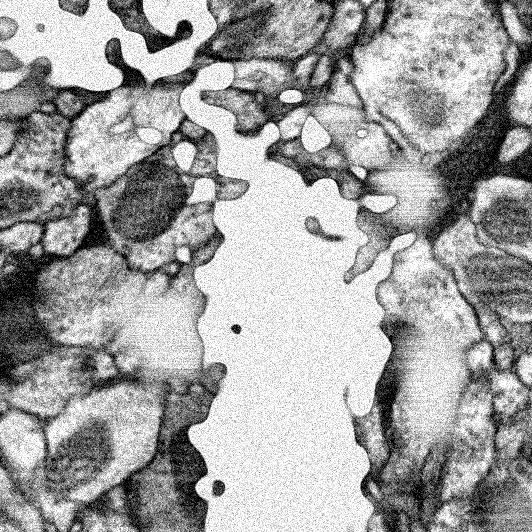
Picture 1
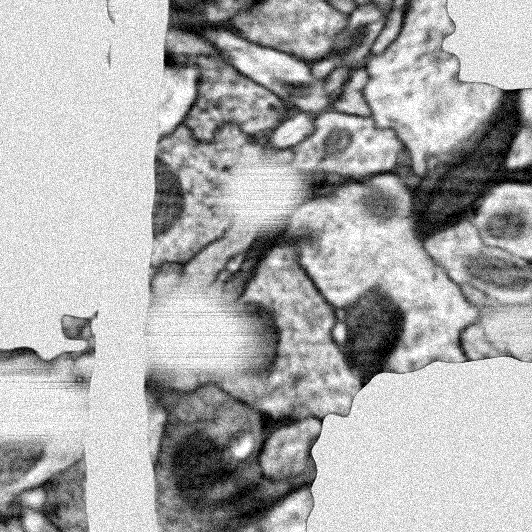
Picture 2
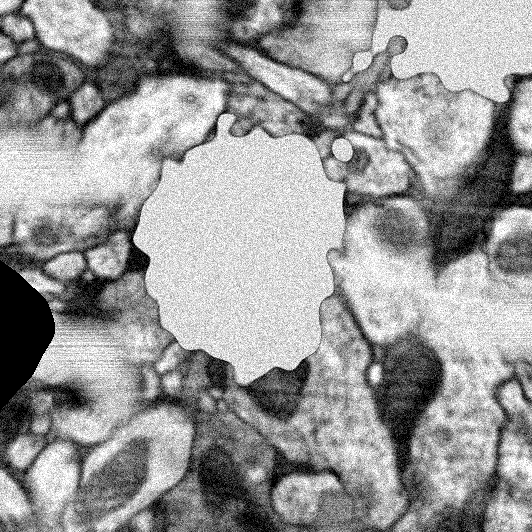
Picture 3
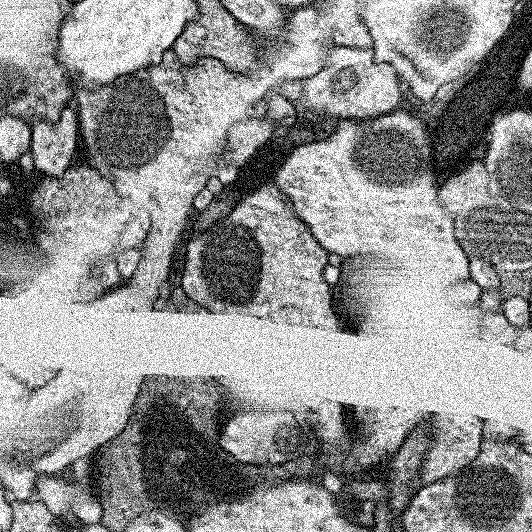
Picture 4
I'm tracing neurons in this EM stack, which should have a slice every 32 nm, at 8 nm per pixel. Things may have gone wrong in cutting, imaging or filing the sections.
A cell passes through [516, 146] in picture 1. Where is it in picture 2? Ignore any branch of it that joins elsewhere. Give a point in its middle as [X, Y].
[526, 150]

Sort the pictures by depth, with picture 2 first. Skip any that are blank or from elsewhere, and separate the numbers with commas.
2, 3, 1, 4

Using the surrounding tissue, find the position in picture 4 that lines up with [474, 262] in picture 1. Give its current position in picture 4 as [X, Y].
[479, 214]

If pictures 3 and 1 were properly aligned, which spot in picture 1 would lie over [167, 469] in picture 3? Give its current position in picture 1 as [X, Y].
[135, 450]

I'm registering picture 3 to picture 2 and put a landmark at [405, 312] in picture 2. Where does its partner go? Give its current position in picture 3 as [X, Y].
[442, 361]

